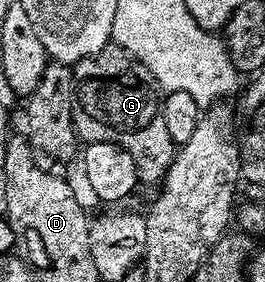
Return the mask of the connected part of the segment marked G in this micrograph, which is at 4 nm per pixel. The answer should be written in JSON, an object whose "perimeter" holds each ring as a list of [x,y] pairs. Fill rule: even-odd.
{"perimeter":[[[110,41],[106,47],[99,49],[99,53],[83,57],[76,63],[73,67],[73,80],[77,83],[73,124],[77,130],[78,140],[86,144],[117,143],[123,149],[127,149],[127,153],[131,153],[137,166],[137,178],[142,184],[160,184],[171,162],[171,151],[168,151],[171,140],[167,133],[167,125],[163,122],[163,88],[155,81],[147,65],[143,65],[131,53],[127,53],[127,49],[123,49],[118,43]]]}

